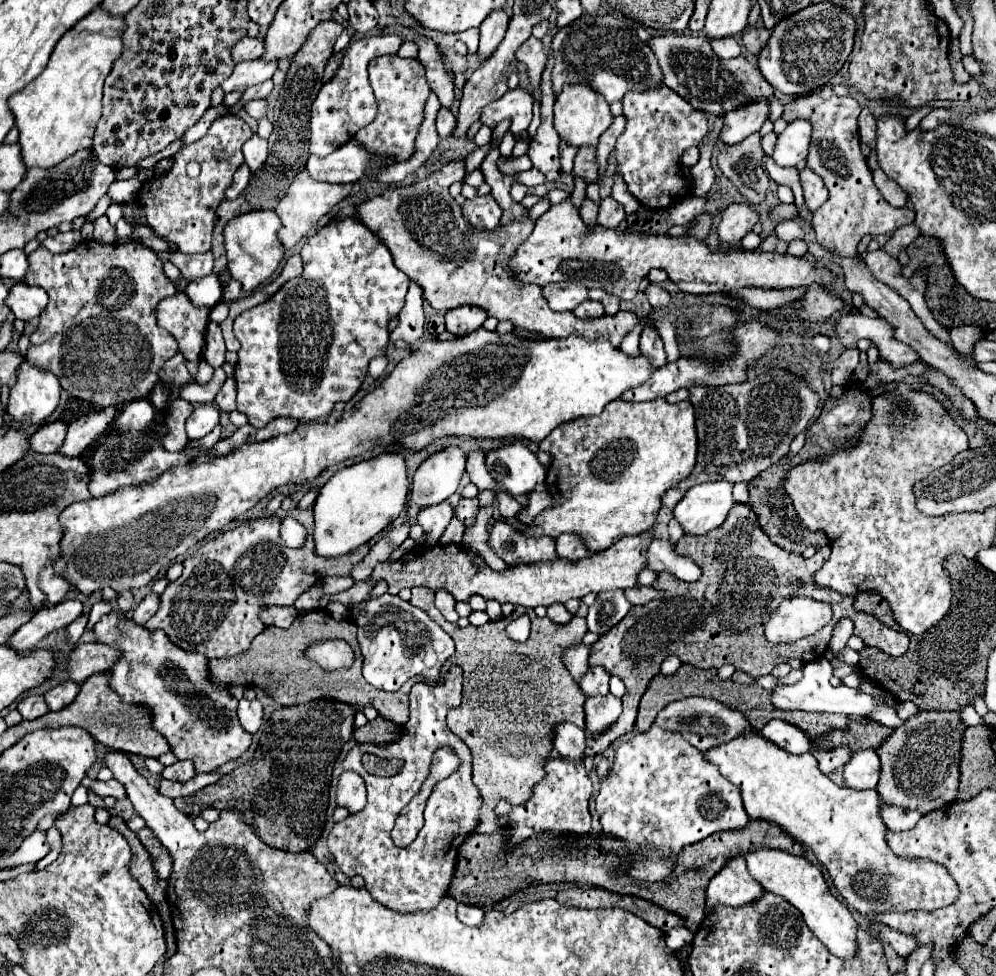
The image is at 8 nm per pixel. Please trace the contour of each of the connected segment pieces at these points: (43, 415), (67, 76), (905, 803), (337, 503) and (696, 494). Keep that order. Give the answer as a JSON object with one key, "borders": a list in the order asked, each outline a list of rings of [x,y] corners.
{"borders":[[[[22,363],[18,381],[10,389],[8,415],[22,427],[42,427],[60,401],[60,383],[56,375]]],[[[96,7],[58,39],[46,69],[28,87],[24,87],[24,91],[8,99],[8,107],[14,115],[16,129],[20,131],[18,143],[20,143],[20,155],[22,155],[26,169],[32,169],[32,167],[52,169],[54,165],[72,157],[76,151],[92,149],[96,123],[102,115],[102,85],[112,69],[114,59],[120,57],[122,31],[124,31],[122,17],[112,19],[112,15],[104,15],[104,11],[98,11]]],[[[920,711],[902,727],[894,729],[894,733],[876,751],[882,763],[876,791],[882,803],[916,809],[922,815],[952,803],[958,791],[958,759],[964,727],[966,725],[960,721],[956,711]]],[[[384,453],[370,461],[340,469],[314,503],[314,547],[320,557],[348,555],[384,531],[404,509],[408,495],[406,465],[402,455]]],[[[714,481],[692,487],[672,513],[684,535],[706,535],[724,523],[732,505],[732,483]]]]}

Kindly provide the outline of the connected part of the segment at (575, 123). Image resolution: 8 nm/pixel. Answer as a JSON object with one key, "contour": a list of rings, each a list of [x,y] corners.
{"contour":[[[568,85],[562,89],[562,93],[556,97],[554,105],[554,129],[558,135],[574,147],[596,147],[600,135],[612,125],[612,113],[610,105],[606,103],[604,95],[592,91],[586,85]]]}

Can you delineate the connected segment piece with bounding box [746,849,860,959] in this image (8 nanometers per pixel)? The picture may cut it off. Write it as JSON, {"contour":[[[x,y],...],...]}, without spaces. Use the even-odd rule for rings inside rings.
{"contour":[[[768,849],[748,853],[746,863],[748,863],[750,875],[758,883],[762,883],[762,887],[766,887],[766,891],[784,897],[790,905],[794,905],[802,913],[810,931],[826,945],[826,949],[832,955],[836,955],[838,959],[856,959],[856,953],[860,951],[858,937],[856,937],[858,923],[854,921],[848,907],[830,893],[822,873],[816,865],[808,863],[804,857],[788,855],[784,851],[768,851]]]}

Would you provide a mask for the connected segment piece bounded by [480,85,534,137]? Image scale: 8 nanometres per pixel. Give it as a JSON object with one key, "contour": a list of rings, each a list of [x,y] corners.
{"contour":[[[518,85],[516,89],[506,91],[506,95],[502,99],[488,103],[488,107],[482,109],[480,121],[484,125],[496,127],[500,121],[510,119],[510,131],[518,137],[528,129],[528,125],[532,121],[532,109],[534,109],[532,91]]]}

